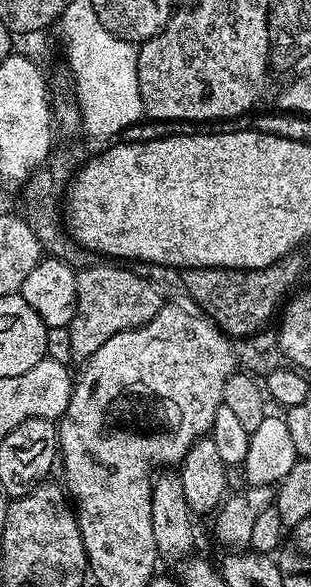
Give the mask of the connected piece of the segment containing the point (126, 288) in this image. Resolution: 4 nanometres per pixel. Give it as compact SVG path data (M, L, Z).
M96 262L92 268L76 271L77 306L69 325L76 361L88 360L109 338L148 324L163 309L165 297L145 277L127 268L115 262Z

